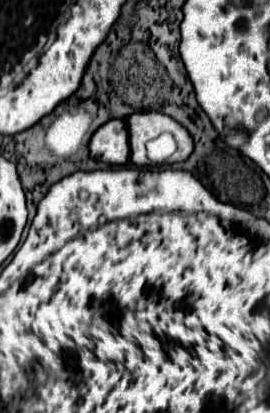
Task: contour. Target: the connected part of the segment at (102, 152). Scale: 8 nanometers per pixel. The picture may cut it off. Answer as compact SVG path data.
M109 120L91 138L91 156L107 164L123 166L129 162L129 130L125 120Z

